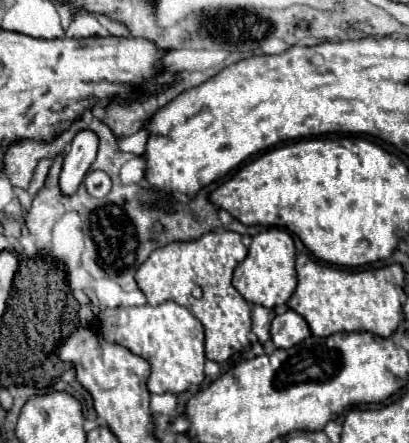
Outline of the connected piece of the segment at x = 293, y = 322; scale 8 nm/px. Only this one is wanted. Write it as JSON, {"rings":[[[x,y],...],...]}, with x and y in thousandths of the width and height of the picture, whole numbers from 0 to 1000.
{"rings":[[[716,700],[672,713],[663,731],[663,767],[677,786],[711,786],[760,758],[751,727]]]}

